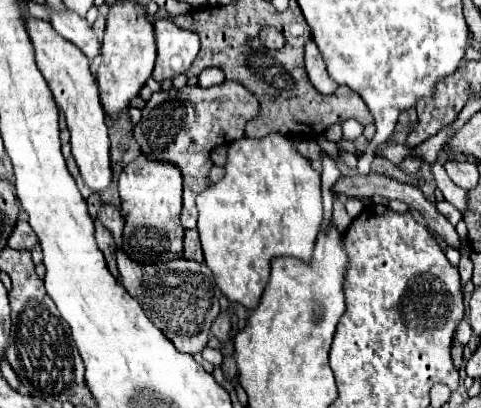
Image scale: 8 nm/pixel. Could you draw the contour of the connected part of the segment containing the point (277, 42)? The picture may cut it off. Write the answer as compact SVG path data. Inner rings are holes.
M263 28L261 30L261 42L267 46L267 48L281 48L283 46L283 36L275 30L275 28Z

